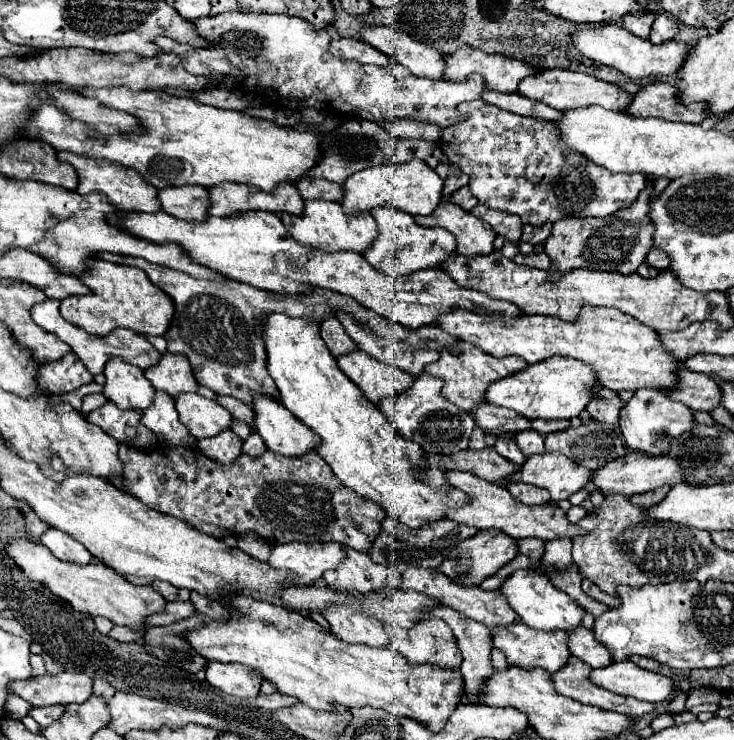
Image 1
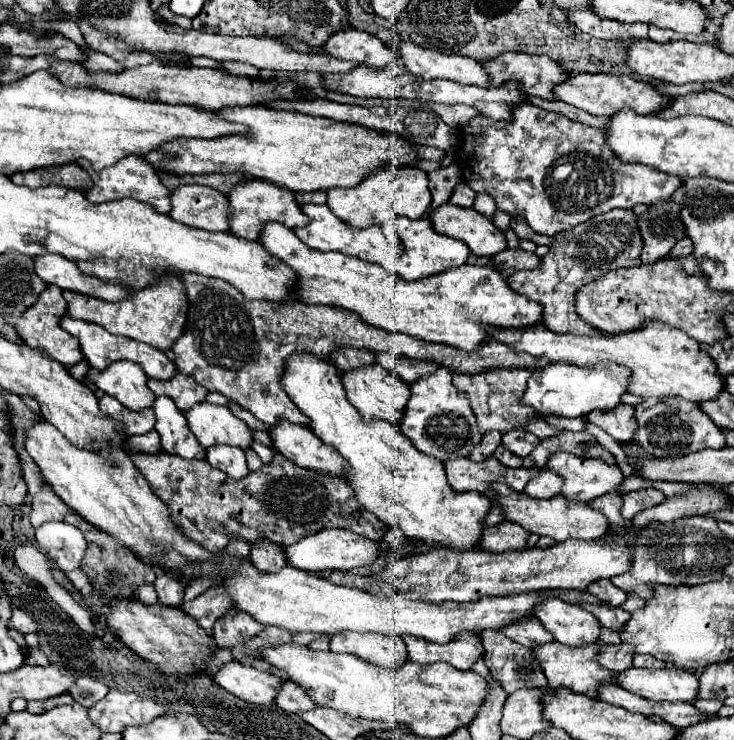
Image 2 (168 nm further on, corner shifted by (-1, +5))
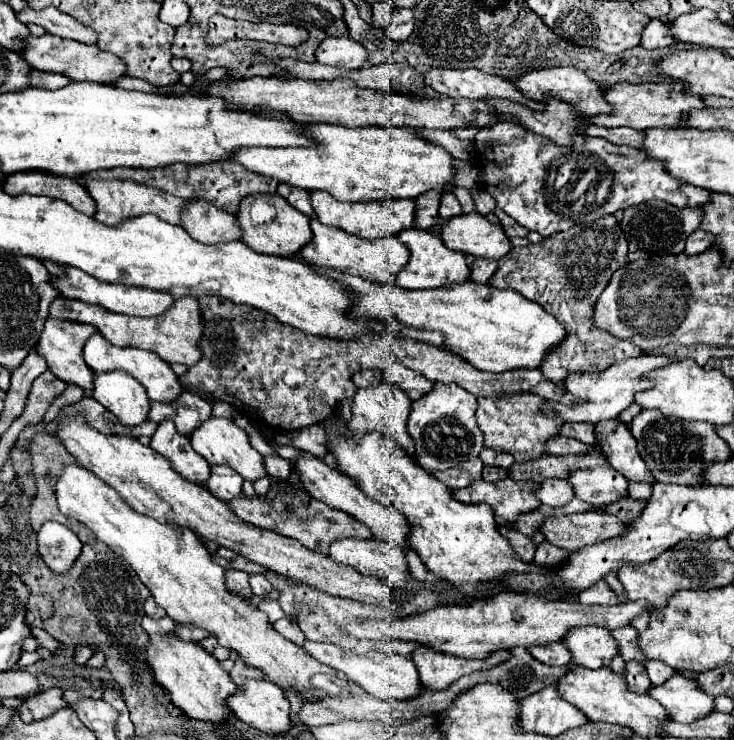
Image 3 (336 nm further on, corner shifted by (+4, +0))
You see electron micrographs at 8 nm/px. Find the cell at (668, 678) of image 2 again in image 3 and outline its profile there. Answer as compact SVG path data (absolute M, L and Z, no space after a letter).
M674 673L666 683L652 685L648 695L656 699L672 721L692 723L698 717L706 717L714 711L714 697L702 693L694 679Z

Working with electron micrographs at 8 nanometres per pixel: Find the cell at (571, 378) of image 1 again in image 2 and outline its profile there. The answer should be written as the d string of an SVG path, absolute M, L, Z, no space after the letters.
M569 362L549 364L545 370L535 370L527 380L523 402L533 406L543 416L577 418L593 410L613 410L621 404L621 396L627 392L631 372L625 366L593 366L583 368Z

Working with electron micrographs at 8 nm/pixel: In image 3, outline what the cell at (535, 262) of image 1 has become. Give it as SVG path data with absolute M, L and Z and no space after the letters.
M474 259L472 263L472 275L478 283L488 283L490 275L494 275L498 269L498 261L488 261L488 259Z

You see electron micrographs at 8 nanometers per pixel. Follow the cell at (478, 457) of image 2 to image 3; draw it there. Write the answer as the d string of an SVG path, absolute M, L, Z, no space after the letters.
M472 459L472 461L468 461L464 467L452 469L452 473L448 471L448 473L442 475L442 471L438 471L438 473L434 473L434 475L436 475L440 481L444 481L450 489L458 489L458 487L466 487L466 485L470 485L472 481L476 481L476 479L480 477L480 473L482 473L482 461L480 461L480 459Z

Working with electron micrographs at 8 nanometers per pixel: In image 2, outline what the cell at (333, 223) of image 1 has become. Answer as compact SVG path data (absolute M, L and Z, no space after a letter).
M317 204L303 206L303 212L311 218L311 224L307 224L303 228L297 228L295 234L307 246L311 246L315 250L343 252L343 254L349 254L349 256L355 256L355 258L361 258L361 260L367 260L367 262L375 262L375 264L383 266L385 270L389 270L389 264L395 262L395 258L403 256L401 236L395 234L393 230L385 230L383 224L359 230L359 228L353 228L353 226L345 224L343 220L339 220L327 206L317 206Z

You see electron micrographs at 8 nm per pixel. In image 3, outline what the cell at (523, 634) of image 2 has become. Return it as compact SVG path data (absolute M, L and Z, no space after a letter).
M546 643L538 647L528 647L528 653L546 665L568 665L570 663L570 651L562 643Z

